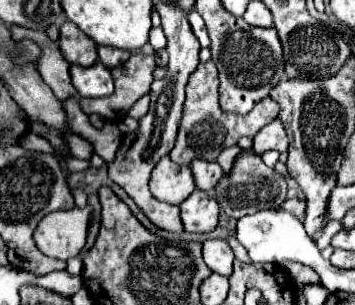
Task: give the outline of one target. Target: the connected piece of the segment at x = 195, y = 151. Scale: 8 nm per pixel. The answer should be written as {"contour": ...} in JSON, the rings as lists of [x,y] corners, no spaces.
{"contour":[[[212,61],[200,63],[196,71],[190,75],[190,81],[186,85],[186,101],[184,101],[184,111],[182,111],[182,121],[178,127],[178,137],[176,145],[170,151],[170,159],[178,165],[190,165],[194,159],[204,159],[204,161],[216,161],[222,149],[236,145],[240,137],[254,139],[254,135],[274,121],[278,117],[278,103],[270,97],[262,99],[256,103],[256,107],[248,115],[232,115],[224,113],[218,105],[218,71]]]}

